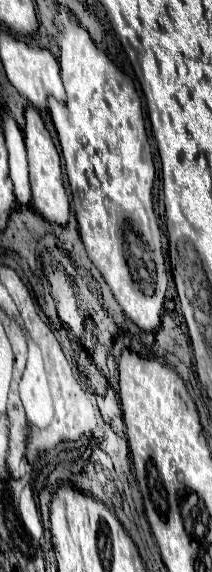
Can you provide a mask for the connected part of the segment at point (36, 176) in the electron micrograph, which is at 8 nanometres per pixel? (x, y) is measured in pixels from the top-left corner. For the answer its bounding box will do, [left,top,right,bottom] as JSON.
[24,106,70,224]

